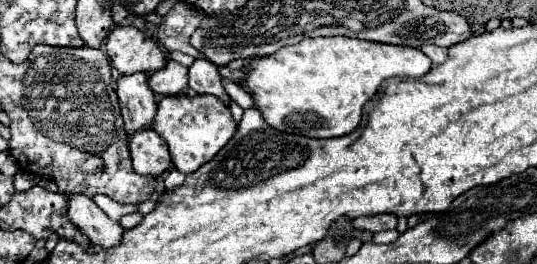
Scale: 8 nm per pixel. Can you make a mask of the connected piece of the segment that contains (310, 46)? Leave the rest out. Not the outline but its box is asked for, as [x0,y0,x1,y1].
[246,38,432,138]

